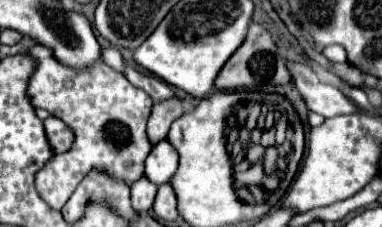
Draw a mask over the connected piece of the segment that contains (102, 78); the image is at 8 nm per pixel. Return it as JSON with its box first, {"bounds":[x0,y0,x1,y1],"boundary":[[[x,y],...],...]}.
{"bounds":[27,46,153,210],"boundary":[[[33,46],[29,54],[39,62],[27,90],[33,106],[49,110],[75,132],[71,150],[57,154],[37,172],[35,186],[41,198],[51,208],[61,210],[85,174],[97,166],[105,168],[115,178],[125,178],[129,184],[139,180],[145,170],[145,158],[153,148],[145,132],[153,106],[149,94],[133,86],[121,72],[115,72],[103,60],[81,70],[59,62],[47,46]]]}

